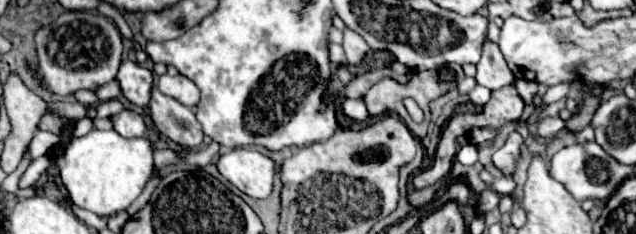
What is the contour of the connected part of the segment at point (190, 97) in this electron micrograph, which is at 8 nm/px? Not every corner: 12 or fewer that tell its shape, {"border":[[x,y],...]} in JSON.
{"border":[[161,75],[163,95],[187,107],[199,103],[197,85],[183,75]]}

